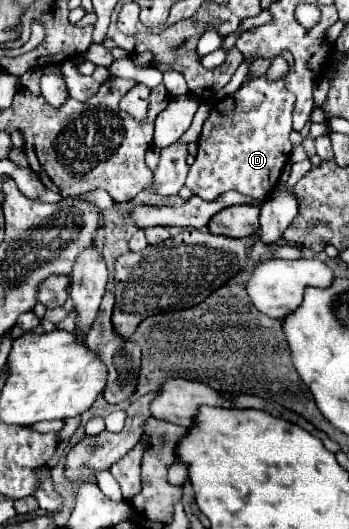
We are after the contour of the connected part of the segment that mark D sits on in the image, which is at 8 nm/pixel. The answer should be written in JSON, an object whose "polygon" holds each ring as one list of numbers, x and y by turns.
{"polygon":[[268,75,250,77,234,95,222,99,208,115,200,139,198,139,198,155,190,167,186,185,204,201,214,201,218,195,226,191,238,191,252,199,264,201,278,185,284,165,290,161,292,143,288,139,292,131,292,111,294,97,284,89,284,79,270,81]]}

